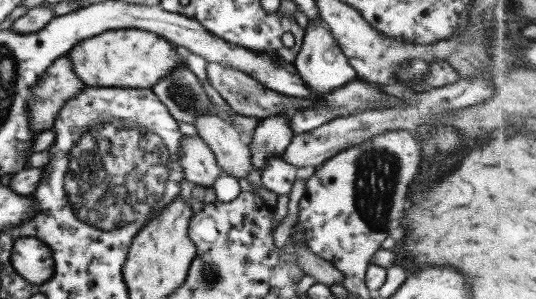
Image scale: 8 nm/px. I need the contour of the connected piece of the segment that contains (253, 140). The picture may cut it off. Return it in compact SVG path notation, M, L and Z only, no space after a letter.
M280 112L272 116L257 119L256 127L251 132L250 141L246 142L250 150L250 162L252 169L262 170L264 160L270 154L281 154L290 140L293 133L288 126L288 116Z

